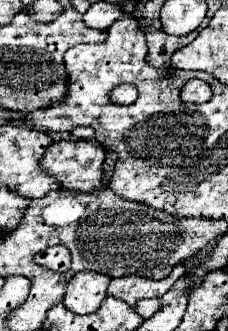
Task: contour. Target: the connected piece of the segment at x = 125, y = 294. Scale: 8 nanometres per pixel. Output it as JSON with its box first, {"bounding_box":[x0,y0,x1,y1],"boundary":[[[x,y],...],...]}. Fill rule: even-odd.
{"bounding_box":[107,263,189,307],"boundary":[[[183,263],[183,265],[177,265],[167,279],[161,279],[161,281],[153,281],[145,277],[117,277],[117,279],[111,279],[107,287],[107,295],[123,299],[127,305],[135,307],[139,299],[161,297],[163,293],[167,293],[167,289],[171,289],[173,283],[179,277],[183,277],[187,271],[189,271],[189,263]]]}

